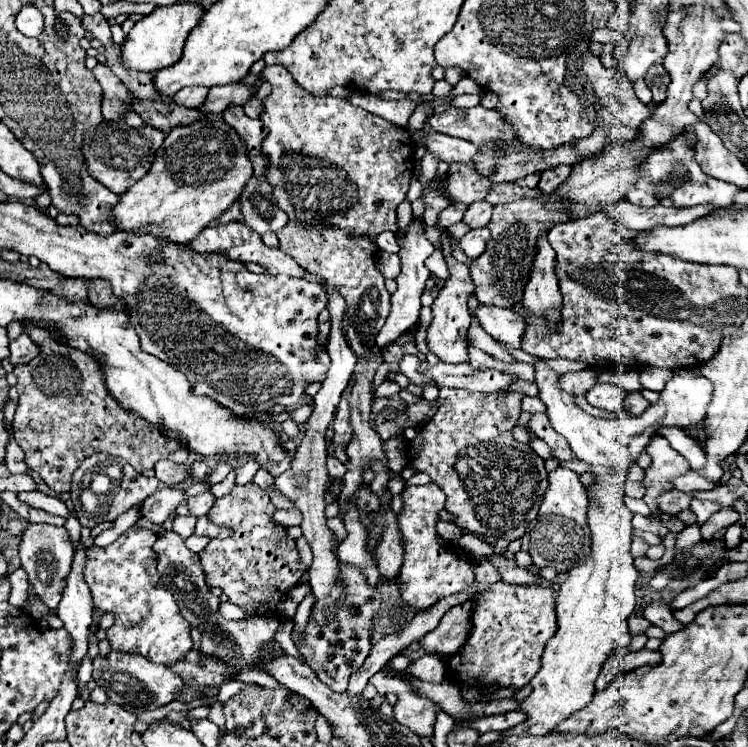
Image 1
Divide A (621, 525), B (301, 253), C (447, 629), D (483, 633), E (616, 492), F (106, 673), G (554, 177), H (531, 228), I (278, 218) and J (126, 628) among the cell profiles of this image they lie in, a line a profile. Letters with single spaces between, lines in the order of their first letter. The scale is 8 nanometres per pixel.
A E
B
C
D
F
G
H
I
J

